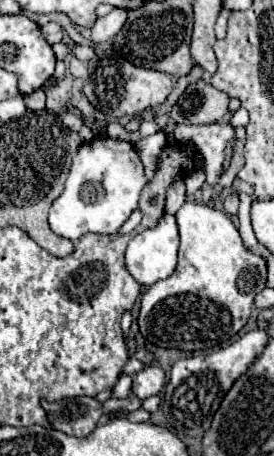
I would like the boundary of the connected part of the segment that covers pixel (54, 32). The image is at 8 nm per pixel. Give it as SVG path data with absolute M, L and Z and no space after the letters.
M48 22L48 24L44 24L44 26L42 26L42 34L44 34L44 38L46 38L50 44L58 44L58 42L62 42L62 36L64 36L60 24L56 24L56 22Z

